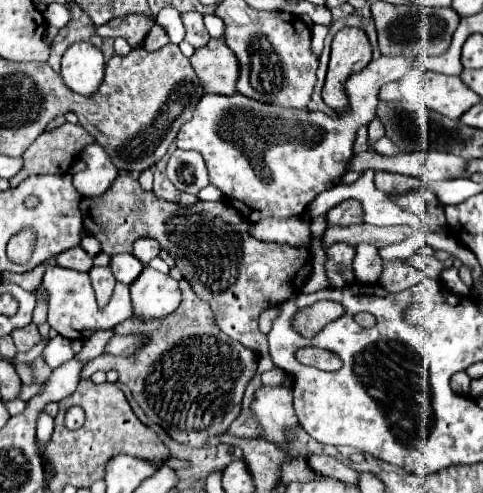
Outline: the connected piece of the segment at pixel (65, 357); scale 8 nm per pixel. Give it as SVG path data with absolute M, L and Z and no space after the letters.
M58 335L58 337L54 337L54 339L48 341L42 357L44 357L44 361L46 361L46 365L48 365L50 369L56 369L56 367L60 367L62 363L70 361L70 359L74 357L74 353L72 353L72 349L70 349L70 341Z

